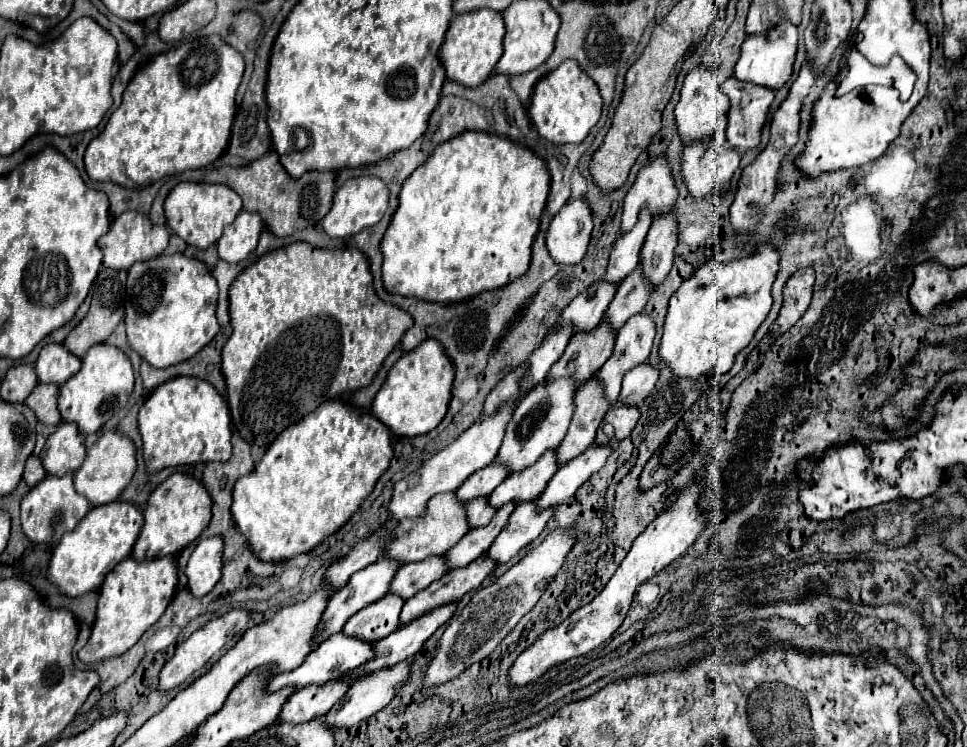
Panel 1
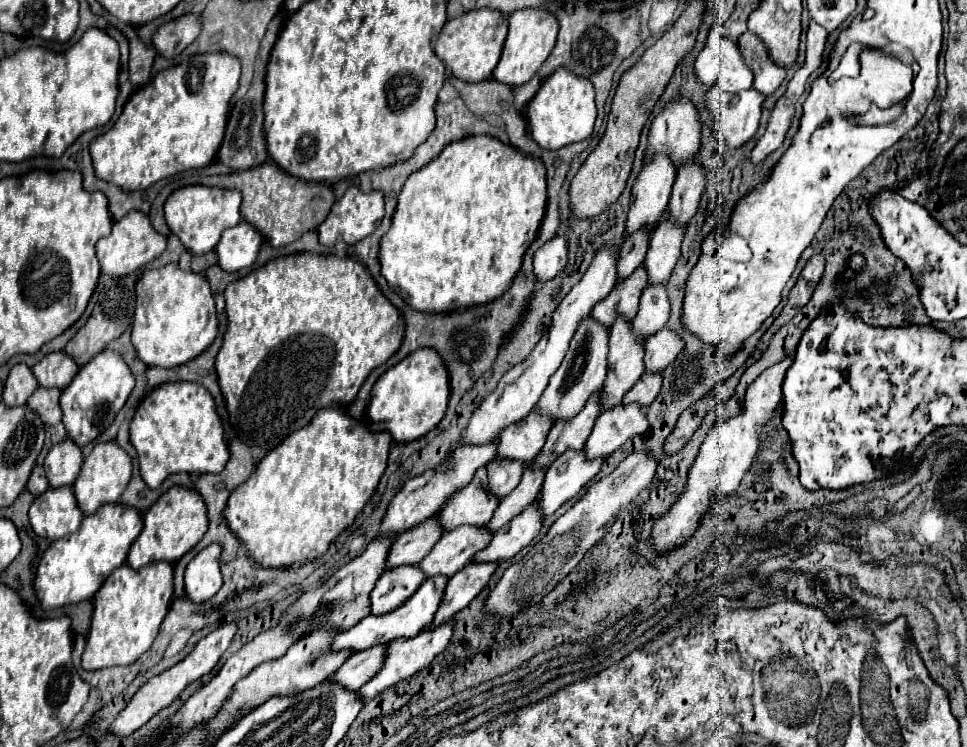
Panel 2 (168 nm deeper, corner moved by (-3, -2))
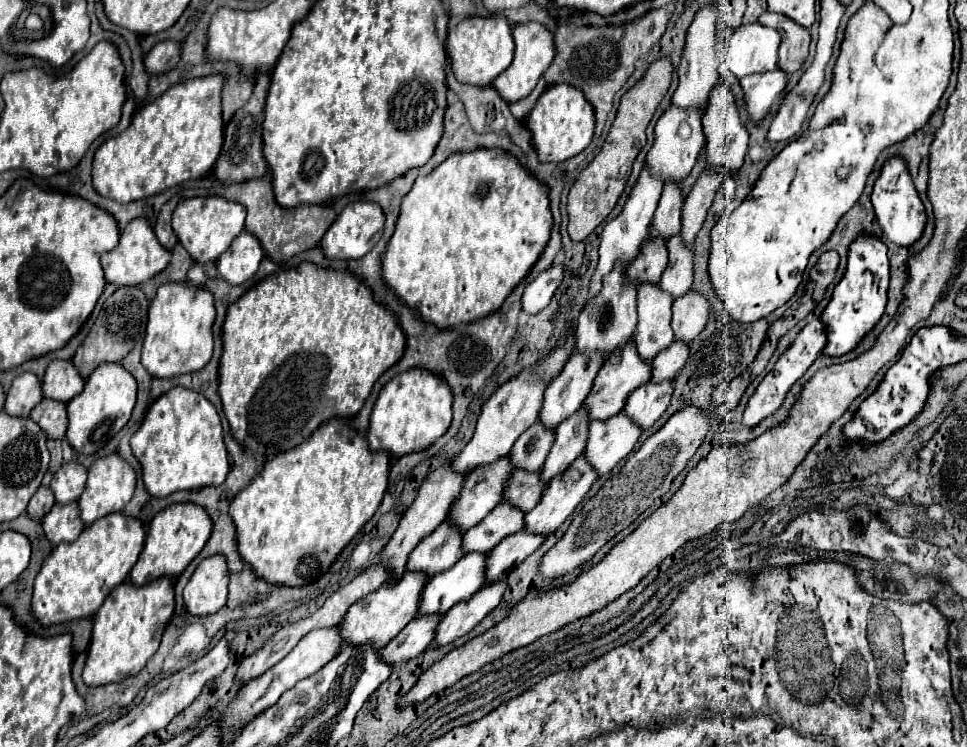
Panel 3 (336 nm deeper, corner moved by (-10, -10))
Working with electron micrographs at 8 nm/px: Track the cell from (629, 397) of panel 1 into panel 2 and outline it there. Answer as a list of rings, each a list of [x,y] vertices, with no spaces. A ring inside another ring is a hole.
[[[666,325],[646,339],[646,371],[662,371],[666,369],[676,355],[682,351],[684,339],[678,331],[668,329]]]

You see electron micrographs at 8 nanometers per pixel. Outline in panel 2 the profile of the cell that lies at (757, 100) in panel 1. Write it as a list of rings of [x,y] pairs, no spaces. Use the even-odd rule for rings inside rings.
[[[746,31],[740,37],[740,47],[744,49],[744,61],[748,61],[756,73],[752,85],[756,85],[756,89],[760,89],[764,95],[776,91],[786,77],[786,67],[780,67],[772,61],[766,43],[752,31]]]

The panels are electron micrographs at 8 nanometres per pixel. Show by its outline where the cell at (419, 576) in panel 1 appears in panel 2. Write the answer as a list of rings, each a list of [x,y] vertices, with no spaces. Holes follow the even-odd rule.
[[[462,525],[454,531],[442,535],[442,539],[434,545],[434,549],[420,561],[426,577],[434,577],[436,573],[444,573],[452,577],[470,559],[492,541],[494,531],[486,529],[486,525]]]

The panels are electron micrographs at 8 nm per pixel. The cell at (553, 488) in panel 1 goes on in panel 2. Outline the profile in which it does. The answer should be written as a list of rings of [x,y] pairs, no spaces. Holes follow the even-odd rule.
[[[620,403],[608,411],[604,411],[592,429],[592,435],[586,441],[588,457],[608,457],[630,437],[644,433],[648,429],[644,405],[638,403]]]

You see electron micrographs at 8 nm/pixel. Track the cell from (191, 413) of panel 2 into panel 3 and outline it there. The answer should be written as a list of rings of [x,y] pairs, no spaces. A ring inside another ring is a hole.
[[[173,387],[153,401],[141,427],[131,437],[131,449],[143,467],[143,481],[153,497],[221,485],[229,473],[229,455],[215,407],[201,393],[185,387]]]

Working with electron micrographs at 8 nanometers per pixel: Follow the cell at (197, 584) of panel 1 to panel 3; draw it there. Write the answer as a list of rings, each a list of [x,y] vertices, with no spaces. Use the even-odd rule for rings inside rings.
[[[213,555],[201,561],[185,587],[185,607],[191,615],[217,613],[227,601],[229,569],[223,555]]]

